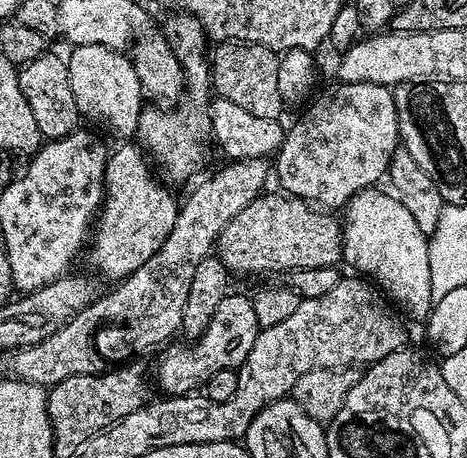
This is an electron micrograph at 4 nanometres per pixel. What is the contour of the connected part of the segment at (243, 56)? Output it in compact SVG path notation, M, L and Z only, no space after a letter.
M219 42L211 50L211 86L220 97L233 101L254 116L280 119L283 103L279 96L278 51L254 42Z

